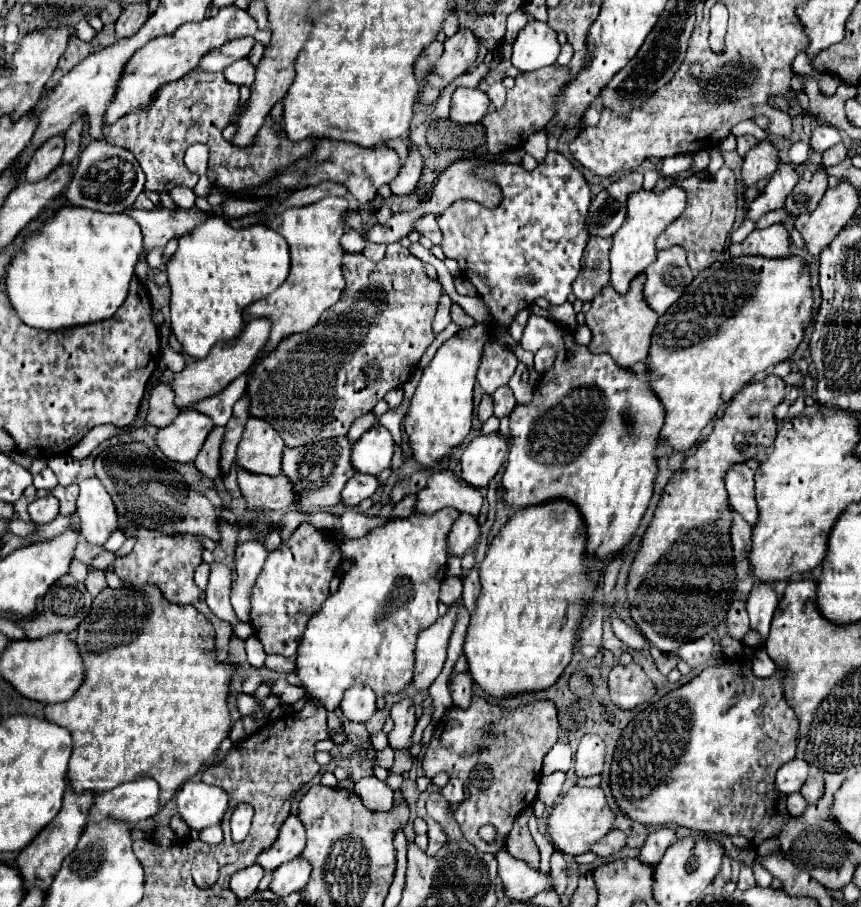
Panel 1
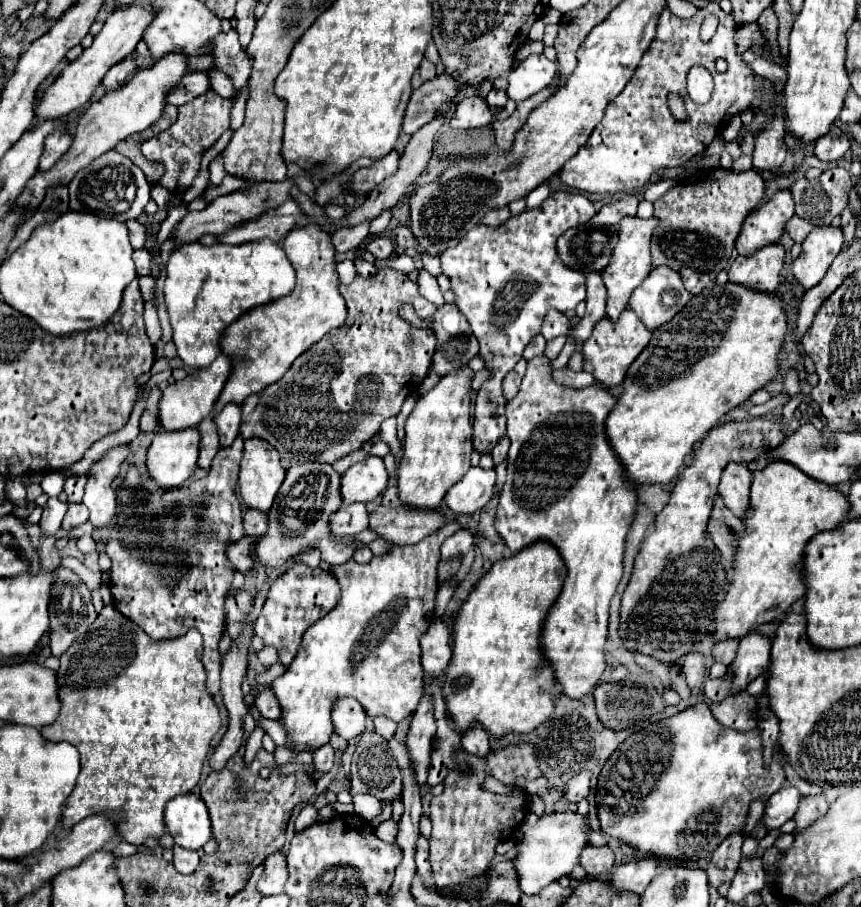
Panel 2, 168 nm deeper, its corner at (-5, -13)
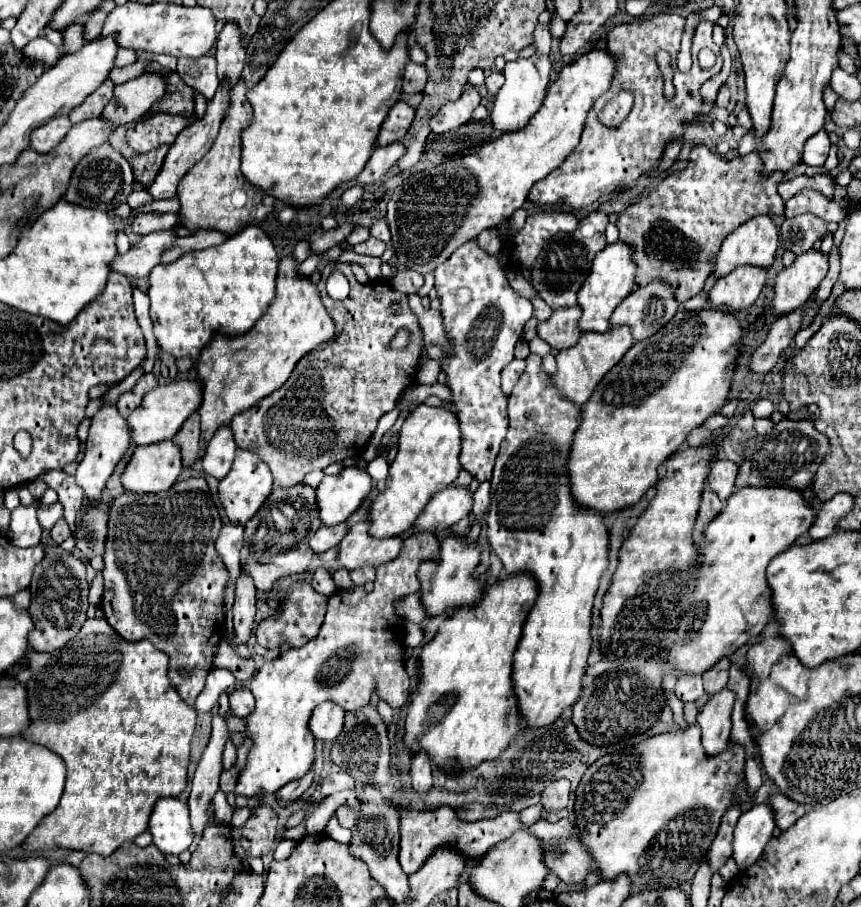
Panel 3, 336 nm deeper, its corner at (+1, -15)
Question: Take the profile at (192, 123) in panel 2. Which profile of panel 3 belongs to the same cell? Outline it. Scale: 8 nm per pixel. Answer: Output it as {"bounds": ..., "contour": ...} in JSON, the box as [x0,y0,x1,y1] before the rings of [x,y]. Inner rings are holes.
{"bounds":[127,113,197,153],"contour":[[[155,113],[139,121],[133,129],[127,131],[127,143],[137,151],[137,153],[147,153],[153,151],[161,145],[171,145],[175,137],[195,123],[197,119],[185,119],[179,115],[169,115],[169,113]]]}

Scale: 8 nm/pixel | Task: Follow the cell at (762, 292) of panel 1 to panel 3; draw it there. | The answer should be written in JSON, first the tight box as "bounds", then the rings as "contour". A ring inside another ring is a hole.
{"bounds":[567,311,743,515],"contour":[[[679,311],[663,329],[659,329],[653,337],[635,343],[625,357],[621,359],[621,363],[617,363],[617,367],[613,367],[613,371],[609,371],[609,375],[605,375],[605,379],[601,379],[601,383],[595,387],[593,397],[587,399],[587,403],[581,407],[581,423],[573,435],[573,447],[569,451],[569,463],[567,463],[567,471],[569,471],[569,485],[571,485],[571,493],[573,493],[573,501],[577,501],[579,507],[589,509],[589,511],[597,511],[601,515],[609,515],[613,511],[621,511],[623,507],[633,507],[655,483],[657,483],[657,467],[661,463],[665,463],[685,441],[685,437],[689,435],[691,429],[699,427],[705,419],[709,419],[725,401],[729,395],[729,383],[733,377],[733,369],[735,369],[735,359],[737,359],[737,349],[741,347],[741,337],[743,331],[737,323],[737,319],[729,313],[721,313],[721,311]]]}

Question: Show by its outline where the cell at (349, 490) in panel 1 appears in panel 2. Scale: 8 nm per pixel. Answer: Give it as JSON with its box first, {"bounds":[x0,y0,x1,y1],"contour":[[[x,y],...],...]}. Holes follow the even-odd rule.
{"bounds":[331,503,369,537],"contour":[[[351,503],[331,515],[331,533],[335,537],[357,535],[367,529],[369,511],[365,503]]]}

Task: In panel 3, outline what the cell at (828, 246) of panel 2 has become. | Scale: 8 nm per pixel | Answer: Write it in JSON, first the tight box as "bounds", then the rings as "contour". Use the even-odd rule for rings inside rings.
{"bounds":[773,251,829,317],"contour":[[[807,251],[797,255],[791,267],[785,267],[775,279],[775,297],[773,297],[773,317],[787,315],[799,309],[825,279],[829,269],[827,255],[821,251]]]}

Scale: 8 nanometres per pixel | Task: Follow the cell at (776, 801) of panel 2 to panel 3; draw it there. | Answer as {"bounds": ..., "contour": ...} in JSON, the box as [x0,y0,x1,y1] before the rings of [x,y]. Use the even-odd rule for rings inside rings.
{"bounds":[733,805,775,871],"contour":[[[755,805],[739,817],[733,831],[733,859],[741,871],[761,857],[767,841],[773,837],[773,829],[775,817],[769,805]]]}

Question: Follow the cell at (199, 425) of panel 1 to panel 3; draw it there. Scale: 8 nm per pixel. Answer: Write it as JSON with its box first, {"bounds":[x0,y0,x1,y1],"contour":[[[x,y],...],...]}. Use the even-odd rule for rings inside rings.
{"bounds":[121,441,181,493],"contour":[[[173,441],[137,447],[121,473],[121,485],[133,493],[167,491],[181,473],[181,451]]]}

